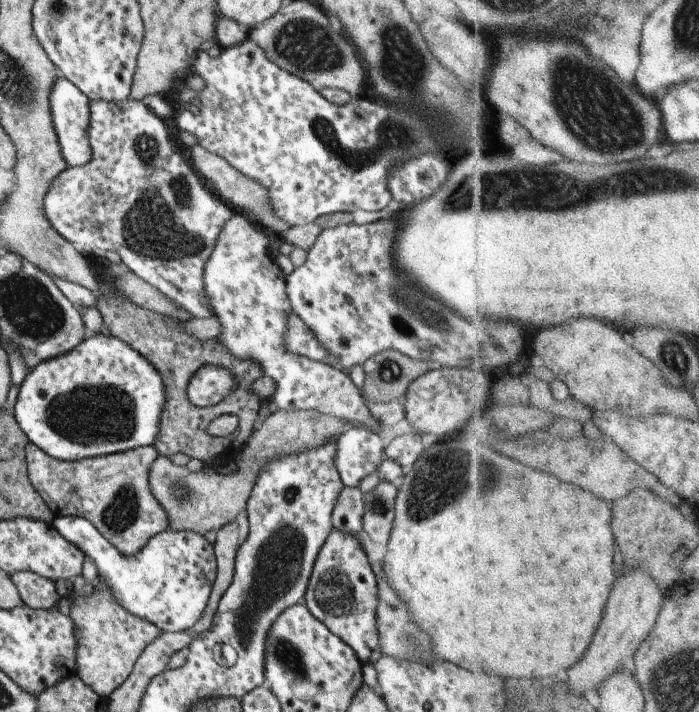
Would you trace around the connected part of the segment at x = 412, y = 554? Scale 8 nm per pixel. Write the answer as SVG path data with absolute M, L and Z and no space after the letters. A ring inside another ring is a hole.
M456 434L438 441L432 448L424 450L412 464L411 471L404 474L403 480L398 486L398 493L394 502L394 519L386 542L386 555L381 564L386 582L406 606L411 622L417 626L418 630L422 630L429 636L431 650L437 659L447 661L469 672L481 672L483 670L487 674L505 676L505 680L507 678L533 680L533 678L543 678L543 676L555 676L561 670L567 671L574 667L581 660L581 656L586 654L587 640L593 634L595 626L601 622L601 614L605 610L605 604L608 603L609 594L614 587L616 579L616 536L613 534L614 528L611 520L613 514L609 512L605 500L595 498L591 492L585 492L577 486L565 484L551 474L537 472L537 470L523 466L523 464L519 464L511 458L505 458L505 456L501 458L501 462L505 464L505 466L501 466L501 484L505 484L505 474L513 474L517 478L513 480L515 486L511 486L511 482L509 482L509 486L505 486L505 492L501 494L501 510L499 512L489 508L489 504L463 504L463 496L457 498L453 504L449 504L469 484L469 466L467 466L469 460L465 460L465 452L463 452L468 439L468 436ZM489 514L493 520L497 520L497 524L493 524L493 526L489 524Z

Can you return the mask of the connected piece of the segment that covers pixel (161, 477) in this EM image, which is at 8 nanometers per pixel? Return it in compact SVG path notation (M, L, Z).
M276 408L254 427L236 455L237 462L231 472L222 475L200 470L194 473L173 464L169 457L159 455L148 470L148 489L165 509L169 530L190 530L204 536L208 530L216 531L234 520L237 513L244 509L254 482L268 461L321 447L328 439L339 438L351 428L350 424L345 419L331 418L309 409L284 411Z

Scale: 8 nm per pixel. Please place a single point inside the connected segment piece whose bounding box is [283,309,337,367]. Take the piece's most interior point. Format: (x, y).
(298, 339)

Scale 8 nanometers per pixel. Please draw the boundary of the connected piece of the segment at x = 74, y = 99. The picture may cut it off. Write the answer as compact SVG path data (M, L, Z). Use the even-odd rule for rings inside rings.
M61 76L53 81L49 89L48 101L53 130L68 168L85 164L91 156L91 148L89 148L87 136L90 119L88 102L90 100L70 80Z

